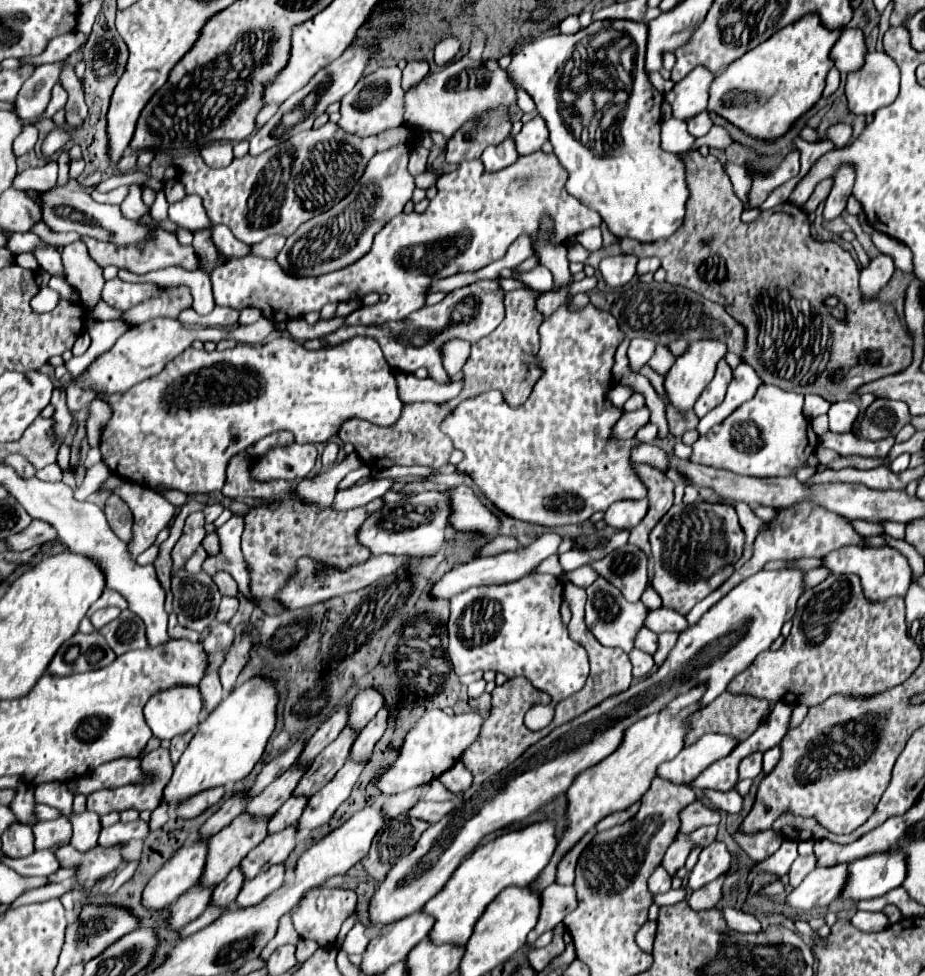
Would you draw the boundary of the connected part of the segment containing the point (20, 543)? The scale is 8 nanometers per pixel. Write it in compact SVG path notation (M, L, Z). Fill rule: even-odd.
M31 521L31 525L15 537L7 537L7 549L25 551L31 547L39 547L51 539L55 539L55 529L51 529L51 525L47 525L45 521Z

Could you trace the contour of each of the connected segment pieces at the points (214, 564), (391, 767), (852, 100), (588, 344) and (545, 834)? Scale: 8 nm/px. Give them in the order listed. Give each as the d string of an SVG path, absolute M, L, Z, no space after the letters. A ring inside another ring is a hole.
M233 515L225 525L217 529L217 535L221 539L221 551L213 557L207 557L203 563L203 571L211 577L217 571L227 571L237 581L241 595L245 595L251 603L257 603L257 599L249 591L249 569L247 561L241 555L241 533L243 533L243 519Z
M441 709L427 711L415 723L415 727L405 735L405 741L403 741L395 761L389 763L381 773L375 775L373 785L385 795L395 795L405 789L419 787L419 785L425 785L425 783L437 779L443 771L451 769L451 765L455 765L459 761L463 751L479 735L481 725L483 725L483 719L475 711L463 713L463 715L447 715Z
M883 51L867 53L863 67L849 73L845 81L849 111L855 115L873 115L879 107L895 101L897 93L899 67Z
M567 297L567 301L559 305L539 327L539 359L545 375L523 405L509 407L499 391L487 391L461 401L441 423L441 431L453 441L455 449L463 451L457 471L469 475L481 493L507 517L545 527L579 525L593 513L607 511L607 507L615 501L643 499L647 495L645 483L631 467L631 451L639 445L639 441L621 441L613 437L613 427L625 411L613 407L607 397L613 389L613 355L625 335L609 311L599 311L593 305L571 311L569 305L571 297Z
M545 819L531 823L523 829L509 831L505 835L495 837L479 845L461 865L455 869L447 885L423 907L429 915L435 917L435 927L431 929L429 937L435 943L451 943L451 945L465 945L473 933L477 919L483 915L485 907L509 885L529 885L539 877L539 873L549 865L555 849L557 849L557 835L555 835L555 821Z

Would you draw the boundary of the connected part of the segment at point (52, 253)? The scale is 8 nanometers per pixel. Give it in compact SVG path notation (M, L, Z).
M45 245L41 249L37 249L33 253L39 261L39 267L43 271L47 271L49 275L59 275L59 277L65 277L65 271L63 271L63 263L61 263L61 255L57 251L57 247L53 245Z

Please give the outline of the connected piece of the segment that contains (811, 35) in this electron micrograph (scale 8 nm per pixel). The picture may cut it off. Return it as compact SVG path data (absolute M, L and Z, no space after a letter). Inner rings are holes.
M815 13L801 17L795 25L781 29L763 41L763 45L757 45L751 53L745 53L739 61L717 73L709 87L707 109L753 139L777 141L821 99L827 73L833 67L829 51L837 35L831 29L823 29Z

